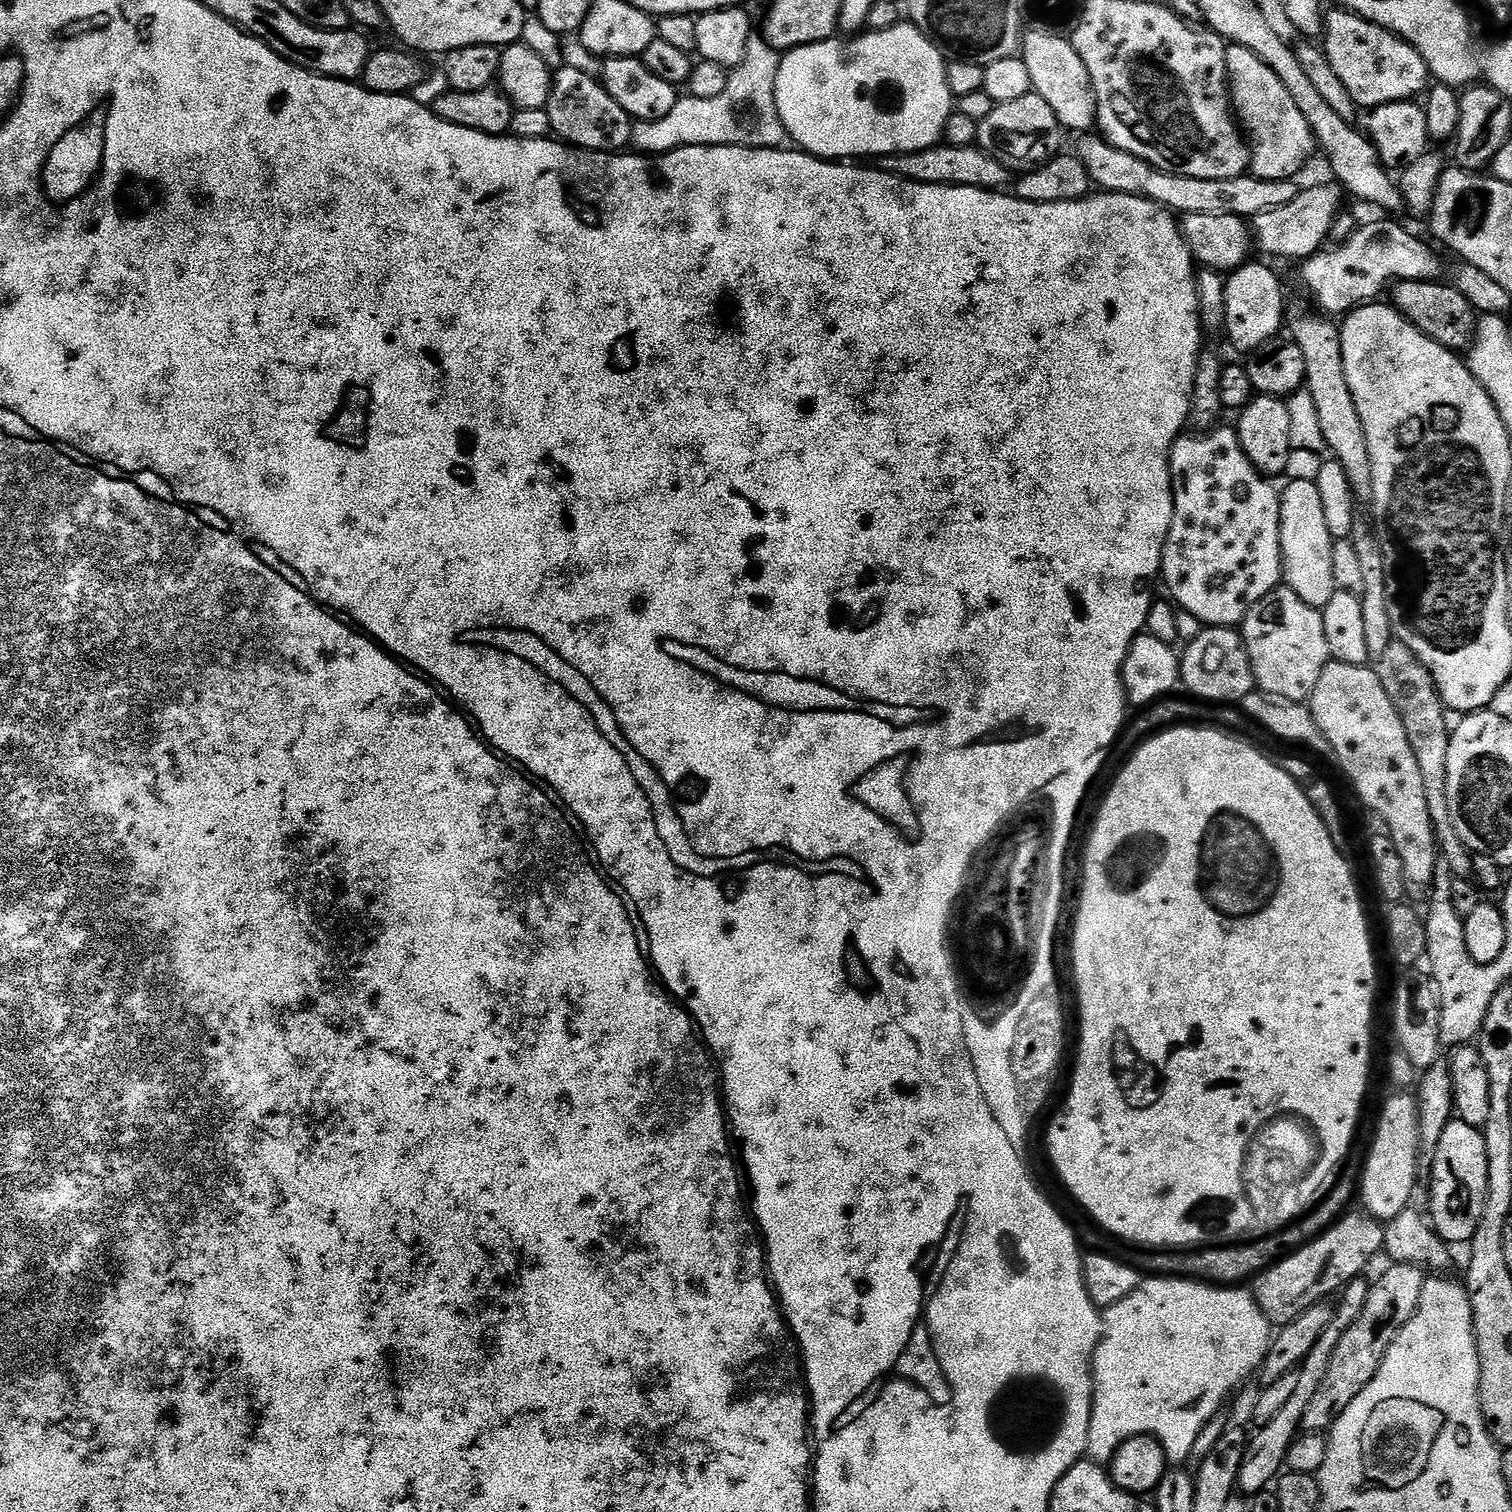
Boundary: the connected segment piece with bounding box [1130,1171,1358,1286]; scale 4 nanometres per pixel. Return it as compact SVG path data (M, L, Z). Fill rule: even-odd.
M1343 1172L1339 1173L1340 1181L1329 1187L1327 1196L1311 1212L1307 1212L1287 1228L1273 1232L1271 1236L1261 1236L1251 1242L1236 1242L1231 1246L1204 1246L1199 1250L1136 1250L1130 1257L1130 1263L1133 1268L1152 1278L1187 1278L1213 1286L1243 1285L1243 1280L1251 1281L1271 1268L1276 1261L1291 1256L1293 1252L1321 1236L1349 1211L1348 1203L1354 1200L1358 1192L1358 1176L1357 1173Z

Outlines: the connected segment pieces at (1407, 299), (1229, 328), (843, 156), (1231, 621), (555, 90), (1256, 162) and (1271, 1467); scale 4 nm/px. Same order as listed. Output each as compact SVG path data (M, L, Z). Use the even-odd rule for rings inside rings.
M1403 280L1395 283L1391 292L1393 300L1391 303L1396 311L1432 341L1455 352L1462 352L1471 347L1475 339L1478 316L1466 298L1462 297L1461 292L1452 285L1441 281L1424 283Z
M1249 262L1236 269L1225 279L1226 286L1226 322L1224 332L1228 340L1240 352L1257 352L1270 340L1281 335L1280 327L1285 327L1284 288L1272 268L1264 264Z
M910 22L896 24L890 30L874 32L865 31L863 34L853 35L851 38L833 38L820 40L817 44L807 44L801 48L792 48L783 53L778 66L776 79L776 105L778 114L788 131L788 140L797 149L803 150L809 156L818 156L822 160L833 162L852 162L855 156L901 156L906 152L922 152L928 148L935 148L944 140L944 127L954 111L954 97L948 85L948 70L945 57L935 46L922 35Z
M1217 426L1203 434L1184 434L1172 447L1172 497L1174 498L1174 514L1172 515L1172 525L1168 531L1168 537L1164 543L1164 553L1160 563L1162 581L1168 587L1167 595L1185 613L1200 620L1201 625L1215 626L1217 628L1231 628L1243 625L1246 614L1266 594L1270 594L1275 588L1281 587L1284 575L1284 563L1282 562L1282 550L1280 549L1280 492L1275 488L1271 479L1265 478L1242 450L1240 440L1236 437L1235 427Z
M565 66L555 69L552 75L552 89L549 92L546 111L553 133L563 143L573 148L584 148L587 152L625 151L632 144L632 117L606 94L604 85L595 75L587 76L580 68Z
M1237 44L1226 47L1226 70L1228 87L1232 94L1232 107L1250 149L1251 175L1260 180L1291 180L1299 177L1298 174L1303 170L1312 148L1314 152L1314 137L1302 110L1294 106L1294 98L1290 98L1286 86L1278 82L1278 74L1274 74L1274 70L1270 70L1270 66L1266 66L1266 62L1258 58L1258 54Z
M1357 1278L1351 1280L1342 1289L1338 1296L1340 1305L1338 1303L1335 1305L1330 1326L1326 1326L1326 1330L1322 1330L1318 1342L1314 1342L1314 1350L1310 1350L1310 1354L1298 1371L1298 1387L1294 1389L1294 1395L1286 1401L1286 1407L1271 1422L1266 1422L1264 1428L1251 1433L1248 1448L1244 1451L1244 1457L1242 1458L1240 1479L1238 1481L1239 1491L1245 1497L1257 1496L1281 1475L1288 1458L1290 1446L1301 1431L1302 1414L1306 1414L1318 1386L1322 1386L1322 1378L1326 1378L1326 1369L1330 1366L1330 1358L1334 1358L1334 1350L1338 1346L1338 1342L1342 1342L1342 1334L1346 1334L1346 1330L1350 1330L1350 1326L1354 1326L1358 1314L1362 1314L1362 1310L1366 1306L1369 1287L1370 1284L1367 1279L1364 1281L1364 1278Z

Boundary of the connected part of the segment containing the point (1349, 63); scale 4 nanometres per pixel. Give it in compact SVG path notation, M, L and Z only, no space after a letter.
M1332 10L1329 16L1327 13L1323 17L1322 47L1330 66L1334 66L1334 74L1342 78L1342 86L1346 86L1350 98L1361 109L1412 102L1420 91L1423 93L1429 87L1430 73L1422 54L1393 32L1362 19L1354 12Z

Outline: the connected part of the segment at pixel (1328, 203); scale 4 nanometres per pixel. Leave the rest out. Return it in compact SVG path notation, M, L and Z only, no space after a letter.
M1335 183L1316 184L1313 188L1297 191L1294 202L1278 206L1278 210L1263 212L1251 217L1250 232L1257 249L1261 248L1268 256L1285 256L1288 260L1303 262L1316 255L1325 247L1336 224L1336 211L1340 208L1342 192Z

